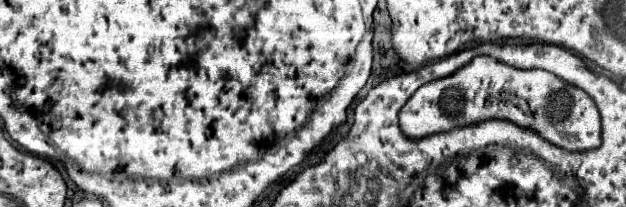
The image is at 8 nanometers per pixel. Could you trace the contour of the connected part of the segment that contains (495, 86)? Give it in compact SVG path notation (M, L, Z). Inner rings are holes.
M478 56L454 74L418 88L400 112L400 128L410 138L424 138L490 118L534 128L566 150L588 150L600 144L600 114L594 100L580 88L544 70L520 70L490 56Z

